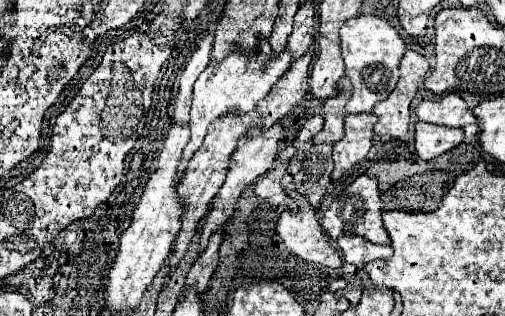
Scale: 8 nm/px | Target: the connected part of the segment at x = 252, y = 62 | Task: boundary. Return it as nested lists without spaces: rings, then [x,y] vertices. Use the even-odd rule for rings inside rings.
[[[262,39],[260,47],[256,49],[256,53],[252,57],[246,57],[244,53],[232,51],[222,63],[208,65],[204,69],[204,73],[196,79],[196,83],[194,83],[194,97],[192,97],[192,109],[190,109],[190,133],[192,135],[190,135],[190,141],[188,141],[184,153],[182,153],[180,167],[178,167],[176,177],[174,177],[176,183],[184,175],[184,169],[188,165],[188,161],[192,159],[192,155],[202,145],[208,125],[212,121],[216,121],[218,117],[226,117],[226,115],[234,115],[234,113],[246,115],[246,113],[254,111],[256,103],[262,101],[270,93],[272,85],[282,77],[282,73],[286,73],[286,69],[288,69],[288,49],[284,49],[280,53],[280,57],[276,57],[276,63],[272,63],[268,69],[264,69],[264,65],[268,63],[268,53],[270,53],[268,41]]]

